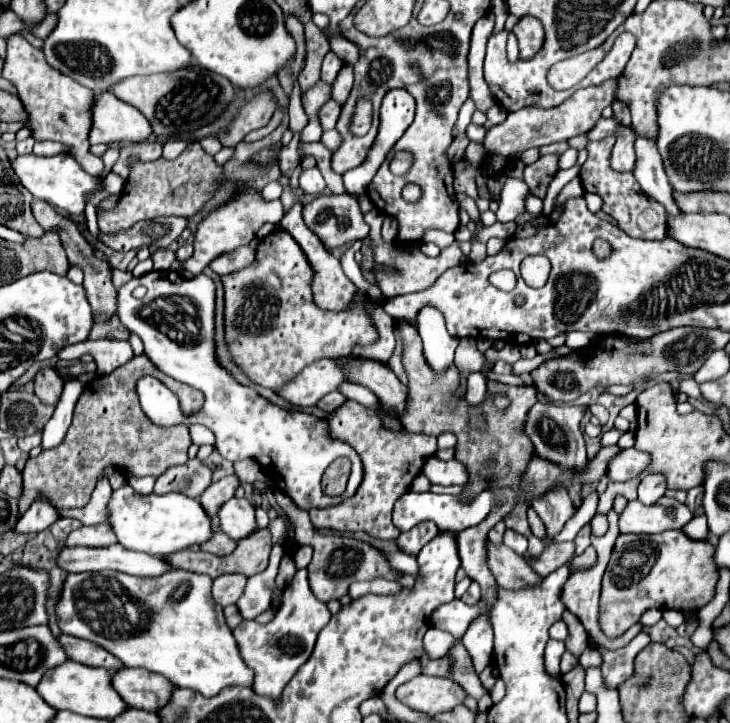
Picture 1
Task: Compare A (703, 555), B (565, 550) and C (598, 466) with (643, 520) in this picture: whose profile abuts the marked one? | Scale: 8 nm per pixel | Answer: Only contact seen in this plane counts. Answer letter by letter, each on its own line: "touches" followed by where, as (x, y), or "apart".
A: touches (651, 534)
B: apart
C: apart

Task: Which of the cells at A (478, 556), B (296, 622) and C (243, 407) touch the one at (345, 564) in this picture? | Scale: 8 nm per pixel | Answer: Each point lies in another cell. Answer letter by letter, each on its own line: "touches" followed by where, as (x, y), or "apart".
A: apart
B: touches (310, 588)
C: touches (292, 500)

